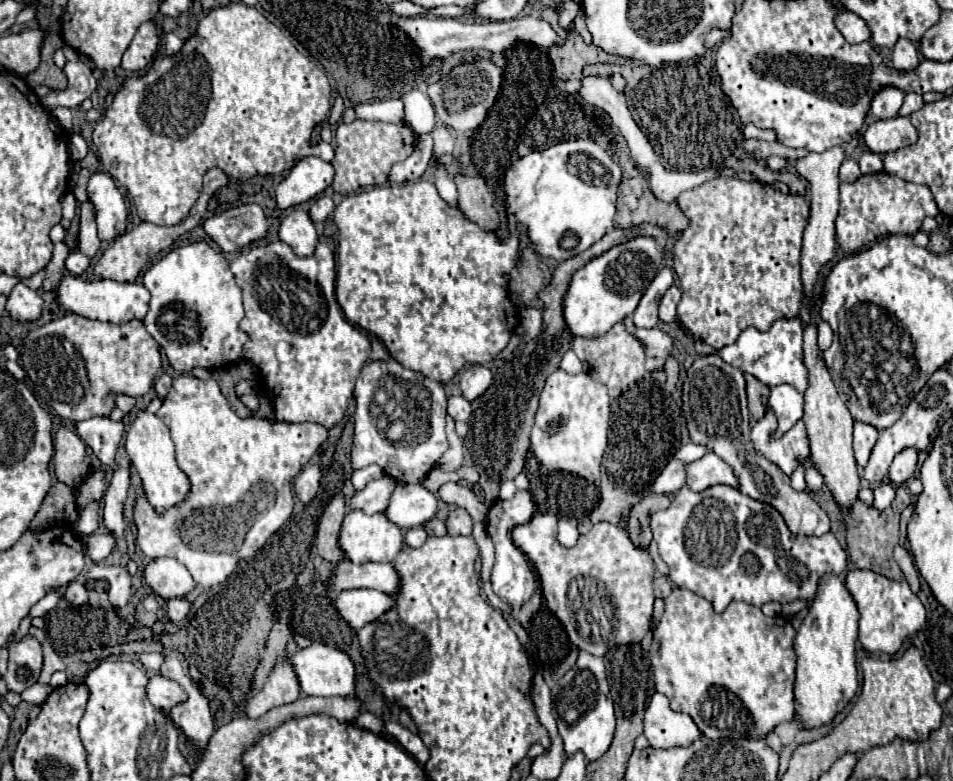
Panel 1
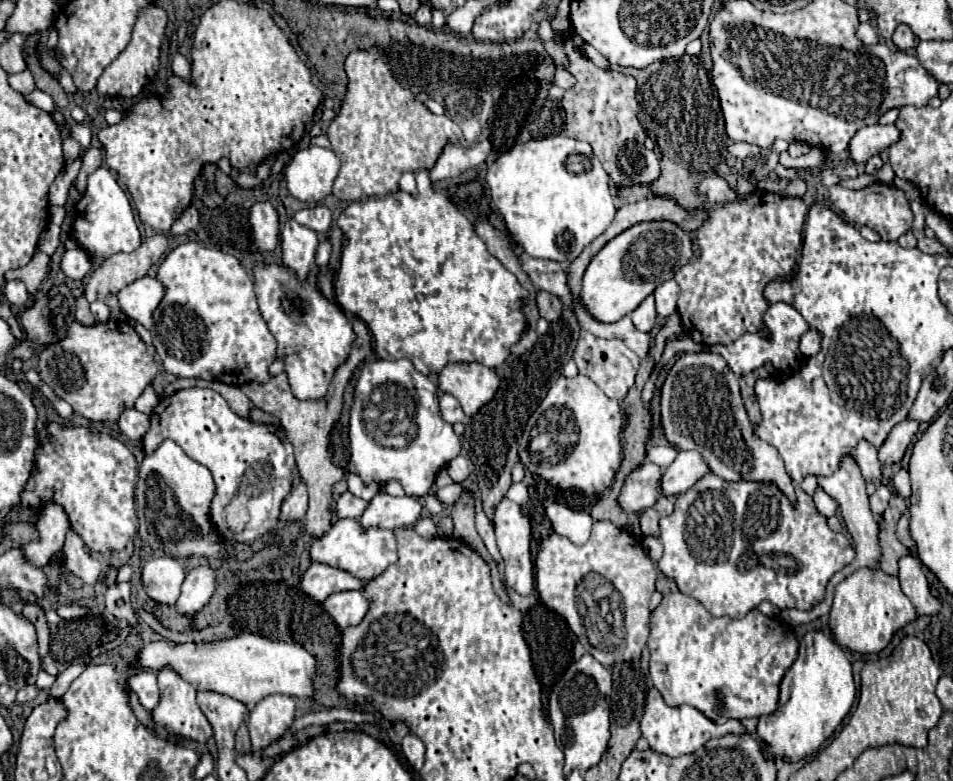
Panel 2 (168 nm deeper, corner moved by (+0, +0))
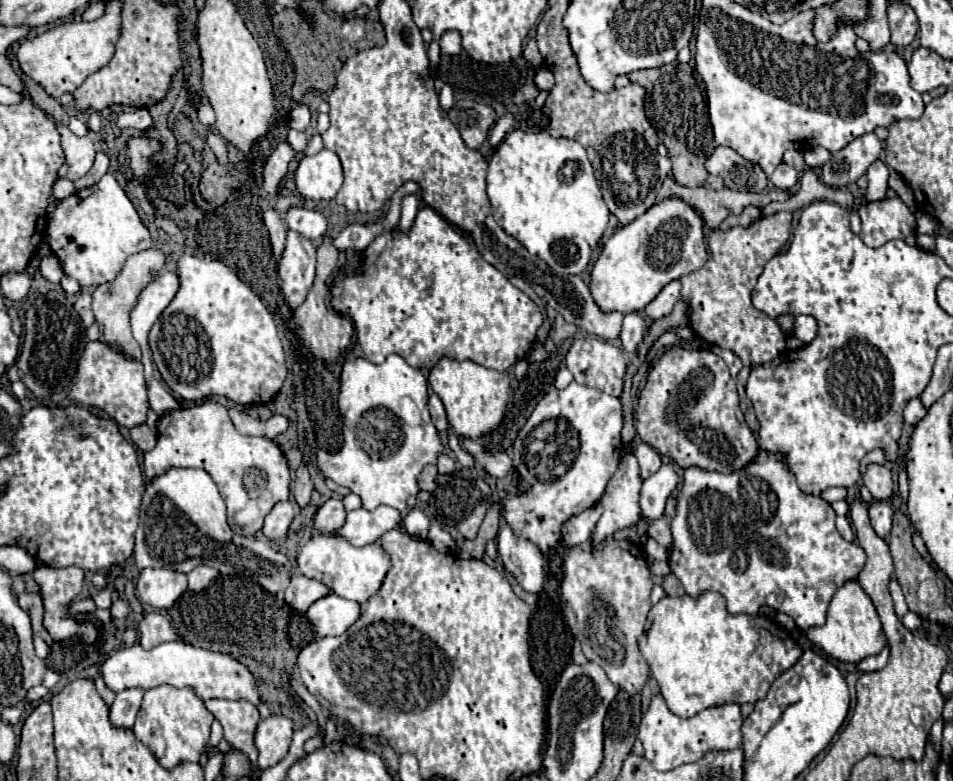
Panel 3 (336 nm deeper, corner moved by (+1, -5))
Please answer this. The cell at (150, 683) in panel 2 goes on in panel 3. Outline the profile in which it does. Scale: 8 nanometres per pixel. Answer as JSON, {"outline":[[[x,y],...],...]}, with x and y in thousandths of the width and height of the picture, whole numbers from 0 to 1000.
{"outline":[[[132,882],[124,887],[120,900],[113,905],[115,926],[126,933],[136,933],[149,903],[149,890],[151,890],[149,882]]]}

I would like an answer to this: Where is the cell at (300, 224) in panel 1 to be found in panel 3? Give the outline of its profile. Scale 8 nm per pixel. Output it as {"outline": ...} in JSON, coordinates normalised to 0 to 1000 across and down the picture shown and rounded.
{"outline":[[[302,296],[300,319],[292,337],[292,352],[296,357],[296,375],[304,391],[311,396],[319,383],[329,360],[332,342],[332,316],[325,306],[315,298]]]}

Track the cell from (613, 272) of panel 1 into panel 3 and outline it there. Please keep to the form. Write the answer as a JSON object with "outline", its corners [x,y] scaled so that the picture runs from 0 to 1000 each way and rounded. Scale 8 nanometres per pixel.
{"outline":[[[699,252],[674,278],[651,291],[632,316],[621,344],[619,375],[632,398],[674,398],[703,360],[735,344],[743,332],[739,314],[739,280],[716,252]]]}

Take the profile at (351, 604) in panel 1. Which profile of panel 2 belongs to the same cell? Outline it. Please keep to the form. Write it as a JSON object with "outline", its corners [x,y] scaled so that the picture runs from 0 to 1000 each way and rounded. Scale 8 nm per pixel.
{"outline":[[[379,755],[347,761],[339,771],[339,776],[343,778],[343,784],[352,794],[352,799],[356,799],[356,804],[375,802],[387,784],[387,768],[383,766],[383,761]]]}

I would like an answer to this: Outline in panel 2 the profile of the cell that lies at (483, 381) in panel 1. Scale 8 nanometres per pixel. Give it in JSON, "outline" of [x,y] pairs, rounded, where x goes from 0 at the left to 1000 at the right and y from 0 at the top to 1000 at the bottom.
{"outline":[[[471,466],[461,476],[461,497],[475,504],[490,533],[498,530],[524,497],[519,474],[507,466]]]}

